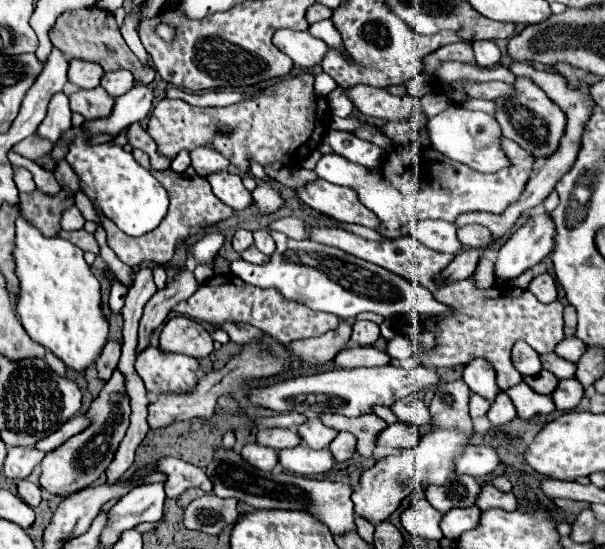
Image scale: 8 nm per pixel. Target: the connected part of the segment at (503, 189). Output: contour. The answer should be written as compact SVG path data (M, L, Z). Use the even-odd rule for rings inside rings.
M504 138L502 146L506 148L506 154L510 156L510 160L514 160L514 164L496 174L480 174L472 168L466 168L464 164L442 158L442 162L430 172L430 180L436 184L426 184L426 188L418 190L416 194L416 218L440 218L446 222L454 222L456 216L462 212L484 210L484 212L500 214L510 204L514 204L514 200L518 200L518 196L522 194L522 188L526 186L534 160L526 150L522 150L512 140Z

